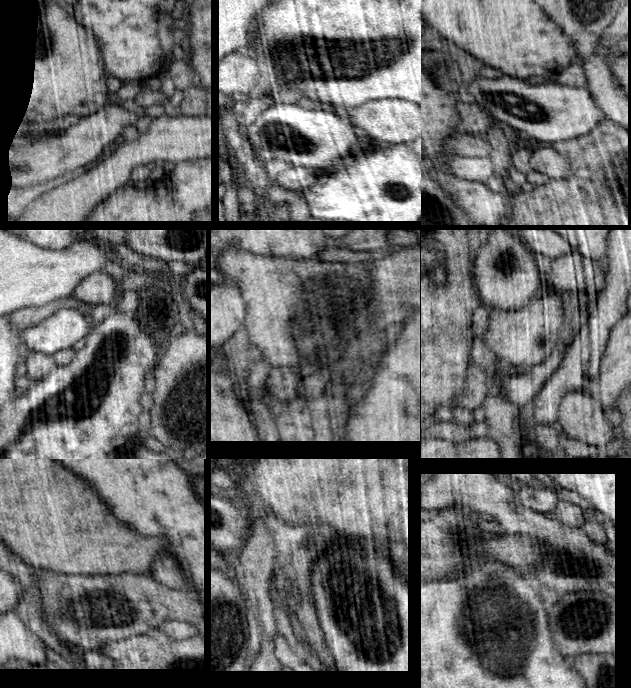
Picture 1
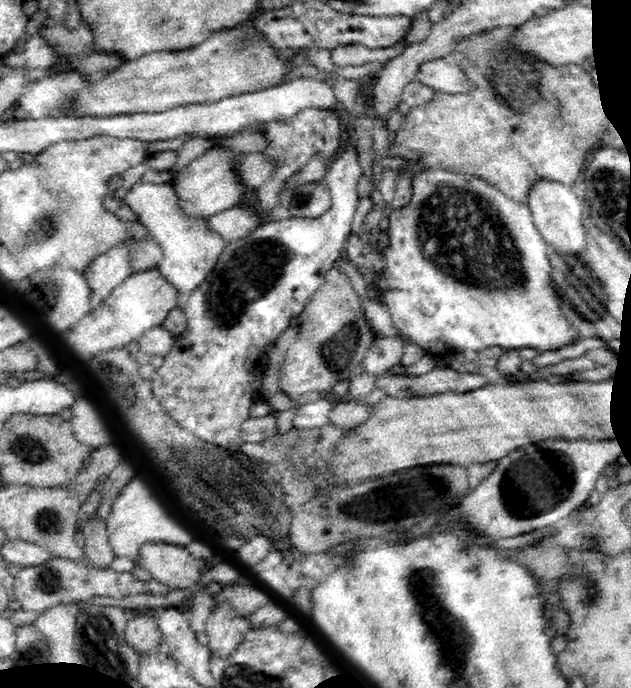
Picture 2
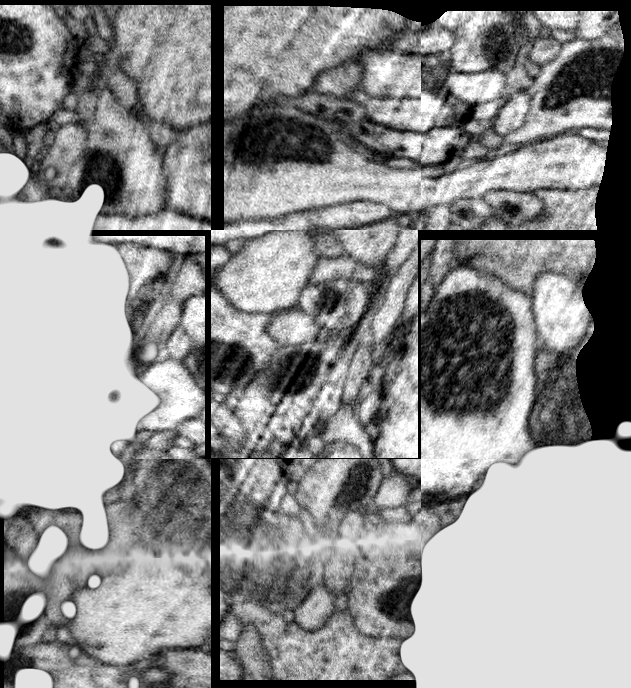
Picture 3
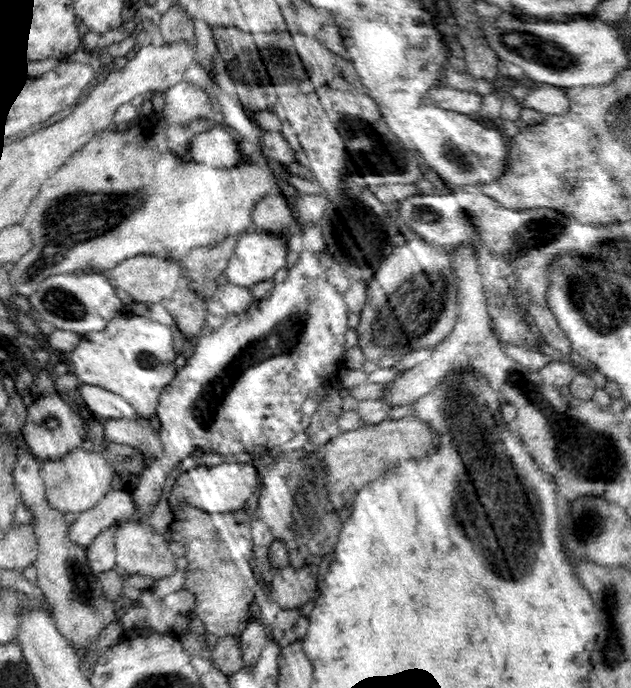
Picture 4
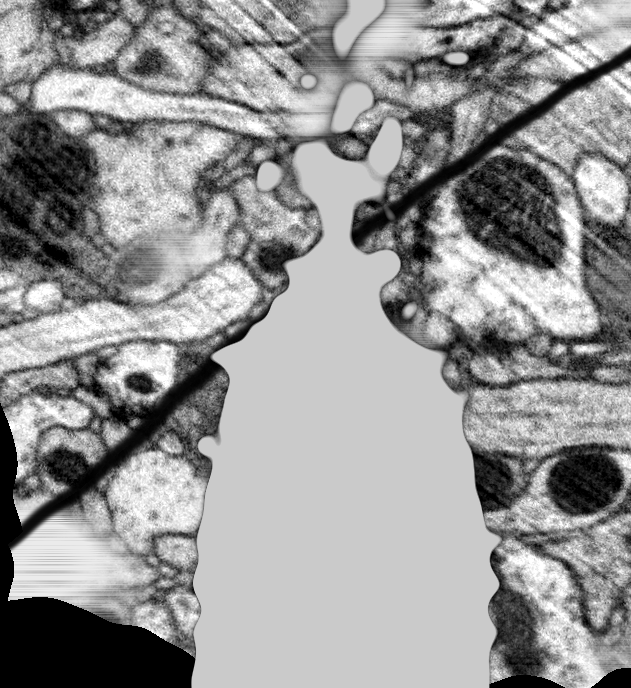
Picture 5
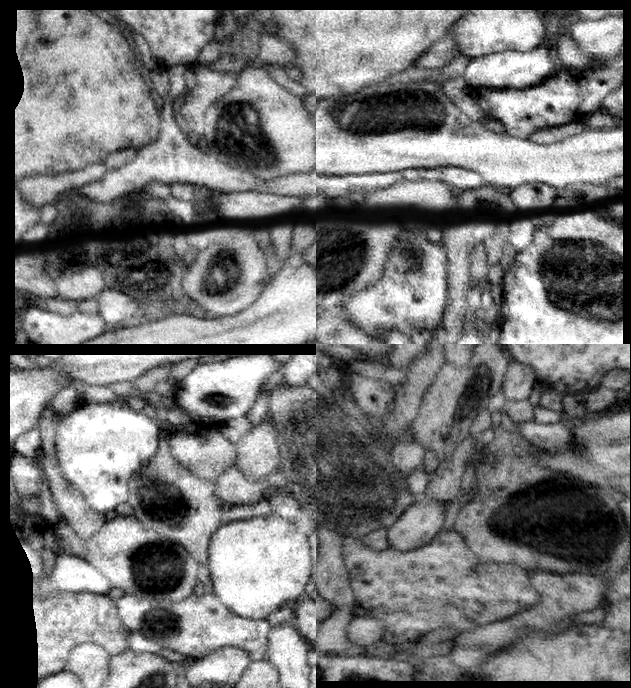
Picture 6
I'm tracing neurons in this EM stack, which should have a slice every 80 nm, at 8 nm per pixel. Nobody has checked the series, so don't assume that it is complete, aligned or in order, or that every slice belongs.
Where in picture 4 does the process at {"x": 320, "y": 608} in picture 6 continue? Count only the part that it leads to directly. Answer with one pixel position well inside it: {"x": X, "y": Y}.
{"x": 146, "y": 553}

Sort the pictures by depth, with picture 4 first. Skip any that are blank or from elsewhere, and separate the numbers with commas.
4, 1, 2, 5, 3, 6

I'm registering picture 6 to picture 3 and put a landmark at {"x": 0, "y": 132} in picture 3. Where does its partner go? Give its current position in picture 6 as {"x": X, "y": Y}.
{"x": 144, "y": 70}

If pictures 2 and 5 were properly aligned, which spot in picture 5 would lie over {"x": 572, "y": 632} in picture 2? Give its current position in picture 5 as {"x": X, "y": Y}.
{"x": 622, "y": 624}

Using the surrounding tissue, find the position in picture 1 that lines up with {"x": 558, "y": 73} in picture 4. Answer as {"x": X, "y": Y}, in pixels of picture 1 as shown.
{"x": 550, "y": 130}

